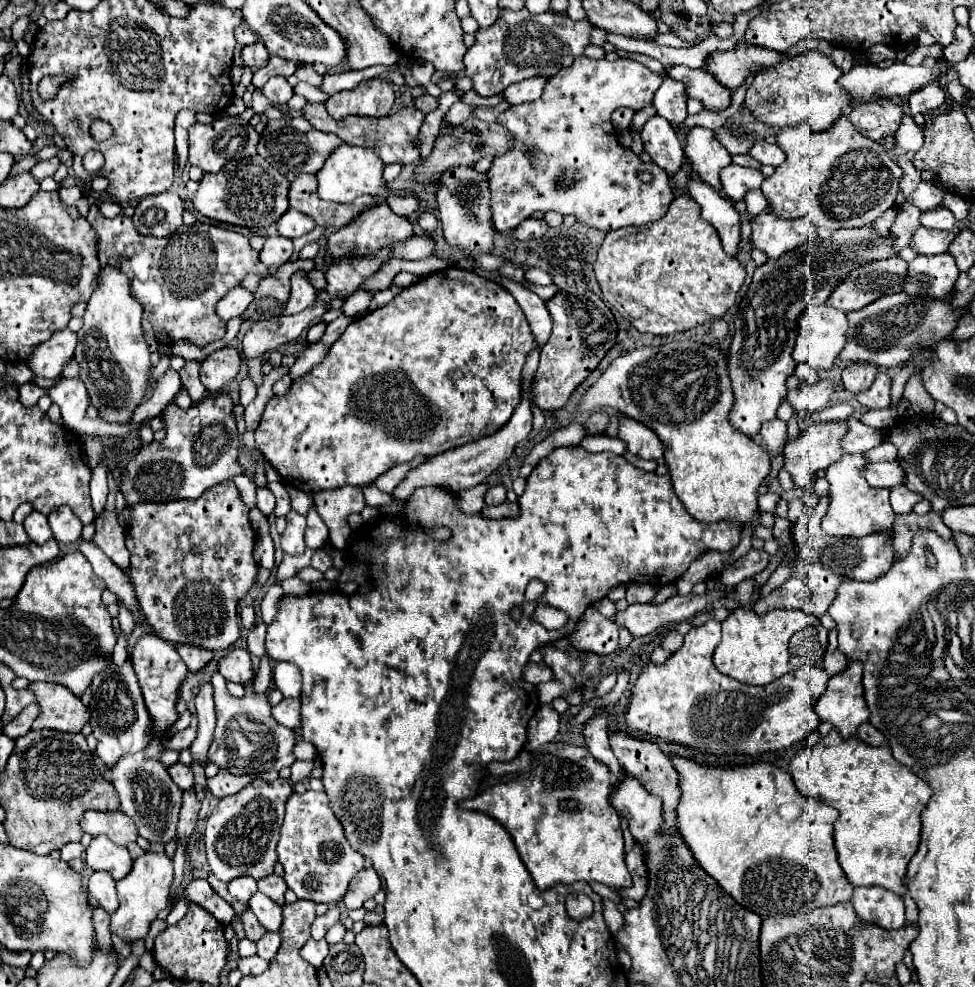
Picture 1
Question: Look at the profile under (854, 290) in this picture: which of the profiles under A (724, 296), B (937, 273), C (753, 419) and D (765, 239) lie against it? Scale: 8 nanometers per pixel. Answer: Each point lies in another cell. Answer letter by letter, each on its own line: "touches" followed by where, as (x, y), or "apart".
A: apart
B: touches (905, 277)
C: touches (856, 268)
D: apart

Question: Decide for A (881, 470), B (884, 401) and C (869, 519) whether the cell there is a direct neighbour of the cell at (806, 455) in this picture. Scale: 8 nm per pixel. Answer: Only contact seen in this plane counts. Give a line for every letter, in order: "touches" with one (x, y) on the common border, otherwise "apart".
A: apart
B: apart
C: touches (834, 462)

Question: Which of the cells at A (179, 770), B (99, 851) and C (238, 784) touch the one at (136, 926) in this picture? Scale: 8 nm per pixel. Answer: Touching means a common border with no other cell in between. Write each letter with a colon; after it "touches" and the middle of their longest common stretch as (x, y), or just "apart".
A: apart
B: touches (127, 873)
C: apart

